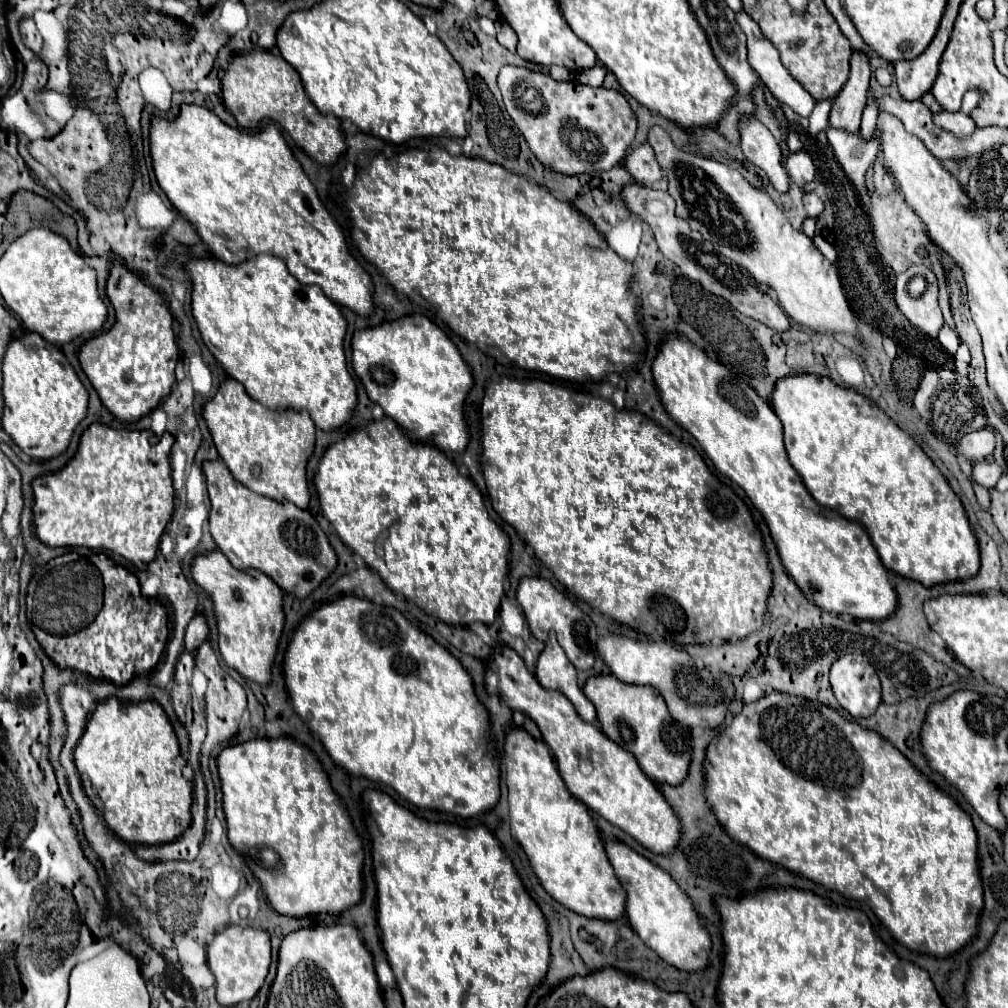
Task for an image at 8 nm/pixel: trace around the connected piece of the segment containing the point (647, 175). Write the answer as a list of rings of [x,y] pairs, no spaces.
[[[648,143],[630,151],[624,159],[624,167],[636,179],[636,183],[640,183],[644,187],[652,187],[662,177],[662,169],[658,167],[654,149]]]

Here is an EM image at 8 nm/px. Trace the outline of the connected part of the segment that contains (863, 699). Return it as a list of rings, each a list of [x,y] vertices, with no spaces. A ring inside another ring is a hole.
[[[860,653],[840,655],[830,667],[830,685],[836,701],[852,717],[870,717],[880,705],[880,681],[874,667]]]

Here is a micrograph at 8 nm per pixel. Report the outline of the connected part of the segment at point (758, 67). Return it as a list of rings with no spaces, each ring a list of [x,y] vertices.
[[[738,13],[738,25],[742,27],[742,31],[744,31],[746,37],[748,37],[748,61],[750,61],[750,65],[754,67],[754,71],[758,73],[758,77],[762,79],[762,83],[770,87],[772,95],[774,95],[780,103],[790,105],[790,107],[792,107],[798,115],[802,115],[802,117],[810,117],[810,113],[812,113],[812,109],[814,109],[814,105],[816,105],[816,99],[790,75],[790,71],[786,71],[786,67],[784,67],[782,61],[780,61],[778,49],[764,37],[764,33],[762,33],[760,27],[758,27],[758,23],[754,23],[754,21],[750,19],[750,15],[746,15],[746,13]]]

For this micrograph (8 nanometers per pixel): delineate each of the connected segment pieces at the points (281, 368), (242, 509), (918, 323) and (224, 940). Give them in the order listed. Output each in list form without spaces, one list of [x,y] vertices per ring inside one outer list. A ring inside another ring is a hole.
[[[258,253],[254,255],[254,259],[246,259],[246,263],[240,263],[240,267],[232,267],[224,261],[218,261],[218,259],[194,259],[186,265],[186,271],[190,273],[192,277],[192,315],[196,319],[196,325],[200,329],[200,335],[202,335],[202,341],[206,343],[206,347],[212,351],[212,355],[222,363],[222,367],[228,371],[230,377],[234,377],[236,381],[240,381],[246,389],[246,393],[262,403],[264,407],[272,409],[272,411],[284,411],[284,409],[292,409],[292,411],[306,411],[310,415],[310,419],[314,421],[314,425],[322,431],[336,431],[340,429],[344,423],[350,421],[350,417],[354,415],[356,411],[356,403],[358,403],[358,395],[356,395],[356,383],[348,371],[348,365],[346,365],[346,355],[344,355],[344,335],[346,335],[346,317],[342,315],[340,307],[336,303],[332,303],[320,287],[316,285],[302,285],[300,281],[296,281],[288,269],[286,269],[286,263],[276,257],[276,255],[270,255],[270,253]]]
[[[222,461],[204,463],[202,469],[212,501],[210,533],[236,569],[262,571],[274,579],[278,587],[298,599],[308,597],[336,569],[336,551],[310,511],[250,491],[232,477],[230,469]]]
[[[912,265],[906,273],[898,275],[896,279],[896,303],[902,311],[902,315],[918,329],[928,333],[930,337],[936,337],[940,327],[944,325],[944,317],[938,305],[938,279],[926,265]],[[914,275],[926,277],[928,285],[926,291],[920,297],[910,297],[908,293],[908,281]]]
[[[228,925],[224,931],[214,935],[206,951],[208,951],[208,965],[216,977],[216,999],[220,1005],[226,1007],[238,1005],[242,1001],[252,999],[260,991],[268,975],[268,967],[272,963],[270,949],[272,949],[270,935],[264,929]]]

